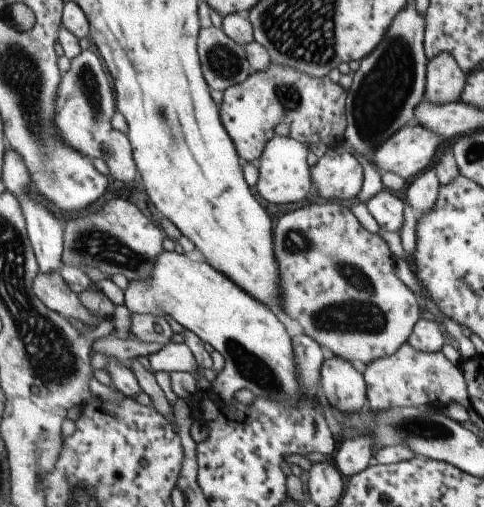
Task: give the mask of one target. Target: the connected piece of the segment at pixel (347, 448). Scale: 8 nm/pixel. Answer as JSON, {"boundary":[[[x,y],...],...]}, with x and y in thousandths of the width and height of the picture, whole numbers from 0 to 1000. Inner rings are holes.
{"boundary":[[[746,856],[709,866],[700,886],[684,901],[684,913],[705,931],[705,937],[721,943],[750,929],[773,895],[769,866]]]}

